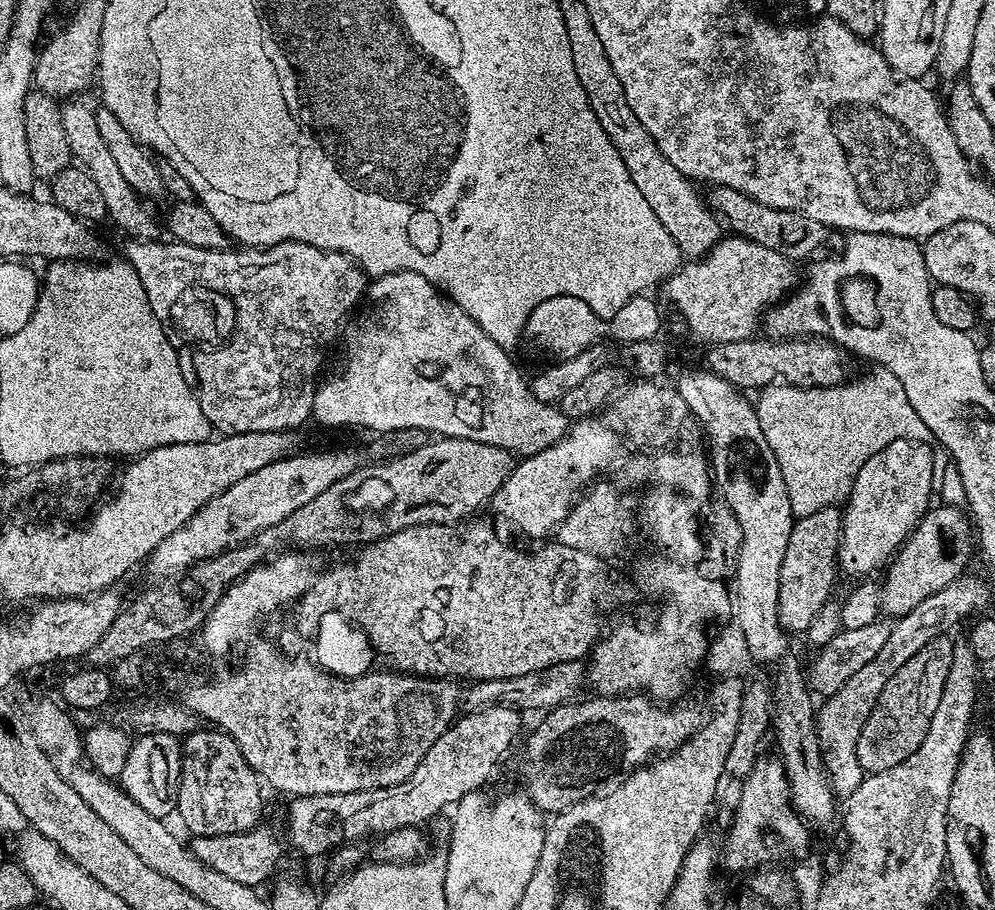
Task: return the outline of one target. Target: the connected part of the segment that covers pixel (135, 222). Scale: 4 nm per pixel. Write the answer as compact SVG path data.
M72 100L61 107L63 129L67 141L70 143L73 157L81 164L89 176L94 180L106 203L107 219L114 222L126 236L136 240L157 240L158 226L149 212L144 208L143 199L129 186L125 177L121 175L115 159L111 157L106 143L103 142L95 111L90 107L80 104L81 101Z

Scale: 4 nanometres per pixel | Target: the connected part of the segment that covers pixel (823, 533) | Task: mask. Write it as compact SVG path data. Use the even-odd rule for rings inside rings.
M833 506L818 510L816 514L806 514L793 523L778 582L778 618L781 628L789 634L807 633L810 622L814 622L814 614L818 614L833 595L832 587L838 577L836 555L840 545L841 519L841 509Z

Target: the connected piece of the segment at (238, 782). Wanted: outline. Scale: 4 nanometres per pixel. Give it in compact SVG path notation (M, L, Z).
M199 730L183 737L183 764L176 787L176 812L192 836L222 836L249 832L261 823L262 781L246 762L242 750L225 732Z

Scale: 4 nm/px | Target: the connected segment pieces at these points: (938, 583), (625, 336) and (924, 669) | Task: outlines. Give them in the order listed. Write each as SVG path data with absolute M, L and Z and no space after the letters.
M944 504L941 508L929 507L924 517L916 524L916 529L908 539L900 545L883 573L884 580L880 584L880 610L885 617L899 618L909 614L923 599L950 585L960 576L965 575L968 559L974 552L974 528L963 507L955 508L952 504Z
M648 294L632 296L611 320L602 319L590 306L573 295L558 295L544 299L531 311L524 327L523 341L534 348L554 354L557 359L577 357L588 348L601 345L606 338L612 338L619 345L655 339L660 330L660 312Z
M947 635L934 638L924 649L914 654L894 678L882 690L882 698L874 706L870 718L866 718L866 726L862 726L862 734L858 734L858 762L865 773L890 770L890 766L898 766L898 762L906 762L918 746L922 746L922 738L926 738L926 730L930 730L930 718L934 718L934 710L942 698L942 686L946 686L946 674L950 671L953 641Z

